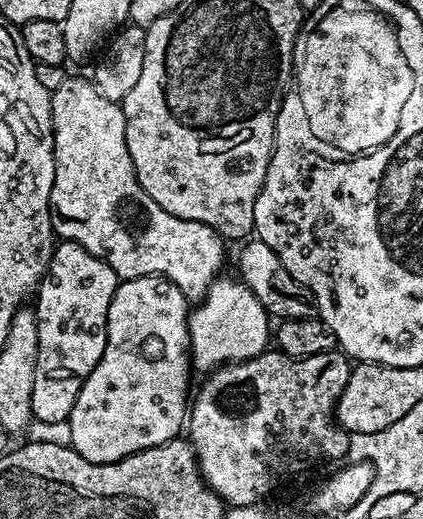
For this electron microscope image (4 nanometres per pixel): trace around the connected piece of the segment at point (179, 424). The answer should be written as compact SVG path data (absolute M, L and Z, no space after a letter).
M144 275L118 282L115 293L111 297L111 309L107 309L107 345L103 349L103 357L99 357L99 365L95 365L95 369L91 369L87 381L83 381L83 389L79 389L79 397L75 397L75 409L71 409L67 420L71 425L71 445L84 459L92 463L114 463L123 457L131 457L143 449L163 445L182 434L187 423L187 404L191 399L191 387L189 391L189 371L191 372L191 356L189 353L190 310L191 307L185 295L170 279L165 279L162 275Z

